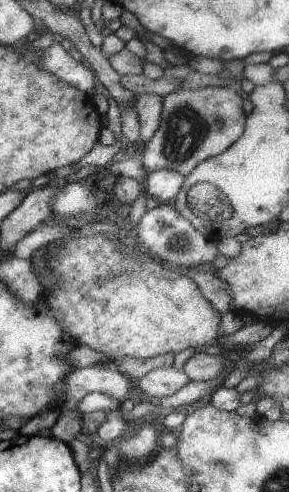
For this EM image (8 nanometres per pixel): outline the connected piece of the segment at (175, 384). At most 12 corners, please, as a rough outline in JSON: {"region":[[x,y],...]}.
{"region":[[174,365],[153,369],[137,381],[136,390],[166,397],[190,380]]}

